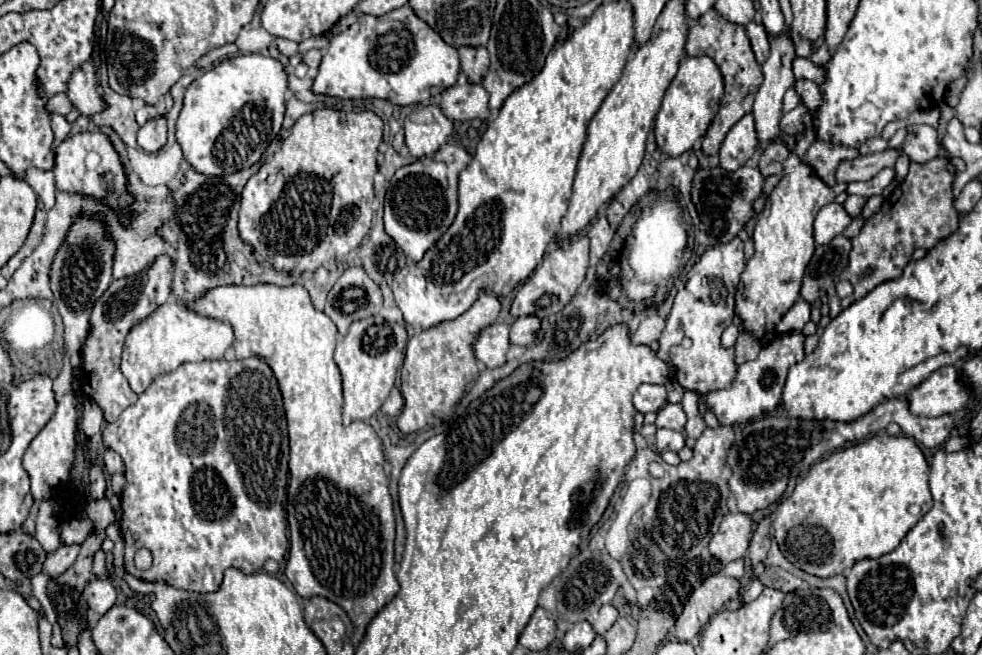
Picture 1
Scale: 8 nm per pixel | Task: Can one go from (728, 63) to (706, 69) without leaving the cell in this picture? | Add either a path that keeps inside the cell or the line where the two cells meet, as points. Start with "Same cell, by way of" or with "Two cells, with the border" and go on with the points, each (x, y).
Two cells, with the border (686, 56), (709, 56), (720, 69), (724, 81), (724, 95), (721, 99), (718, 113), (712, 120), (706, 135), (699, 142)

